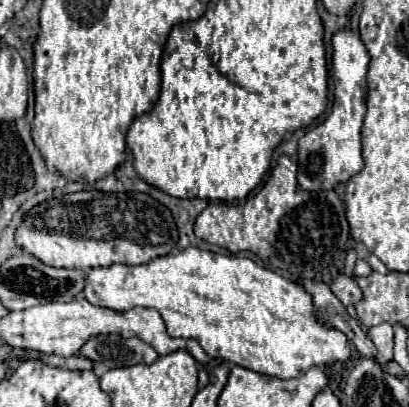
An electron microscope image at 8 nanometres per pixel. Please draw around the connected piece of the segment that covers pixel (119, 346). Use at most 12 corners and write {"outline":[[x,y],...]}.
{"outline":[[138,337],[88,339],[80,355],[106,369],[152,363],[158,353]]}

